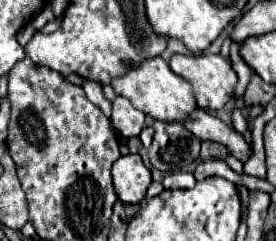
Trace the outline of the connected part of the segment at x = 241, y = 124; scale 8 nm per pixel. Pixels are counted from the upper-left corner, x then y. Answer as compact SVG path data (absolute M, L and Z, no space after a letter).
M244 97L236 99L235 109L232 113L232 125L234 129L240 134L244 135L244 138L249 144L252 142L251 131L248 128L248 124L244 116L242 115L242 109L244 107Z

